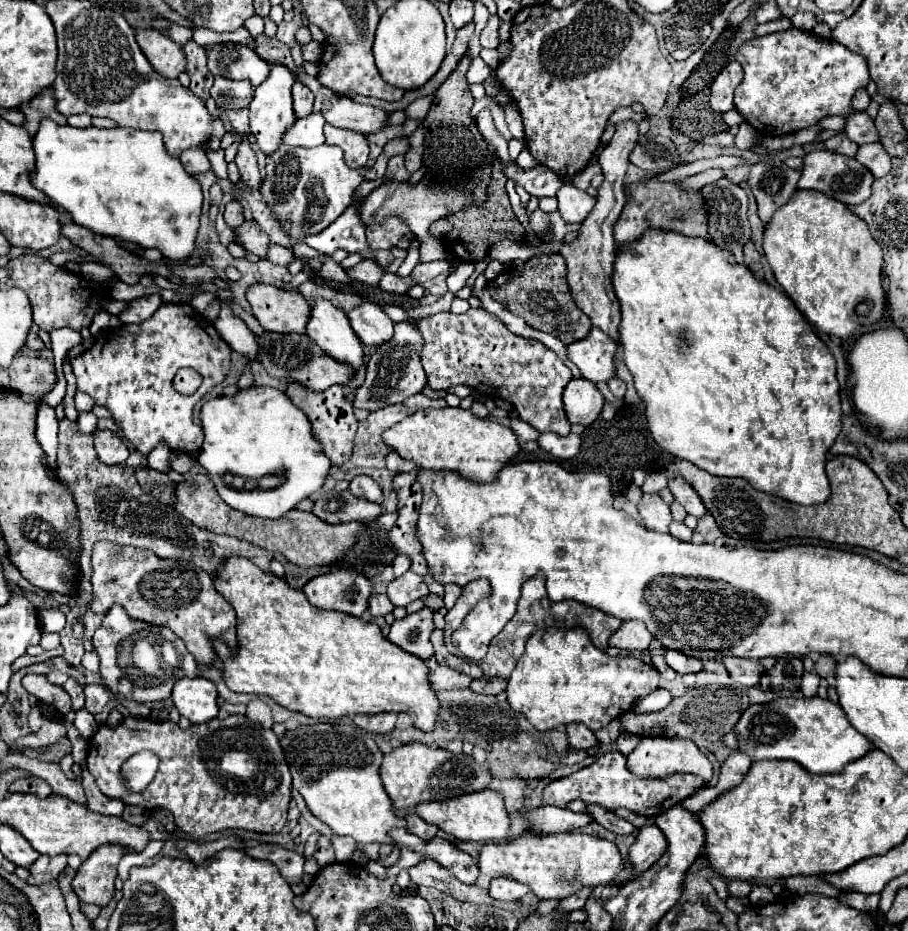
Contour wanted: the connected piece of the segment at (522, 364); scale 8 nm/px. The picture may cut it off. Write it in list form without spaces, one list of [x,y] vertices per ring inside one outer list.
[[[468,309],[462,315],[452,311],[436,313],[420,319],[418,327],[424,335],[422,365],[432,389],[448,391],[454,385],[466,385],[490,399],[512,403],[520,419],[538,431],[570,433],[570,421],[562,407],[562,391],[572,373],[544,343],[514,335],[486,309]]]

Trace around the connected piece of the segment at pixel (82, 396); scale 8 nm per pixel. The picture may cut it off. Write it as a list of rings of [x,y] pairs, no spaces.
[[[76,391],[74,395],[74,403],[76,403],[76,409],[78,413],[84,413],[84,411],[90,411],[94,407],[94,399],[82,391]]]

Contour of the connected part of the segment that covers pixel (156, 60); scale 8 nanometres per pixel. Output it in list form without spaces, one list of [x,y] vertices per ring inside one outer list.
[[[140,29],[136,31],[136,41],[160,75],[176,79],[186,69],[186,57],[182,53],[182,47],[160,31]]]

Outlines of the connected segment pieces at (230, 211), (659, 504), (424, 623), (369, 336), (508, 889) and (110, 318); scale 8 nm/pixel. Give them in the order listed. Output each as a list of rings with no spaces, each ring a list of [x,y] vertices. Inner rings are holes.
[[[232,201],[232,203],[226,203],[224,207],[224,221],[230,229],[238,229],[246,219],[244,219],[244,211],[242,211],[242,205],[238,201]]]
[[[644,493],[638,505],[638,513],[648,529],[658,531],[658,533],[668,533],[672,515],[670,515],[670,507],[660,499],[658,493]]]
[[[424,607],[418,613],[406,615],[400,621],[394,621],[390,625],[390,633],[388,639],[398,645],[400,649],[422,657],[422,659],[430,659],[434,655],[432,643],[430,643],[430,633],[434,631],[434,623],[432,623],[432,609]]]
[[[362,303],[348,313],[354,333],[366,347],[382,345],[394,335],[394,321],[376,303]]]
[[[498,877],[492,879],[490,883],[490,897],[496,901],[518,901],[522,899],[530,889],[514,879],[506,879],[506,877]]]
[[[97,313],[92,322],[92,327],[89,327],[91,334],[96,337],[99,332],[108,327],[120,327],[122,321],[118,319],[118,315],[112,315],[112,313]]]

